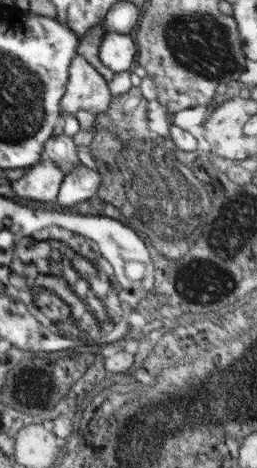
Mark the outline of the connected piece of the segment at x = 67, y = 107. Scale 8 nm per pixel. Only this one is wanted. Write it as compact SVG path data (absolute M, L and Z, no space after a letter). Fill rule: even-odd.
M76 55L71 61L65 95L60 102L62 112L75 115L78 110L88 110L95 116L106 112L111 98L104 77L83 56Z

